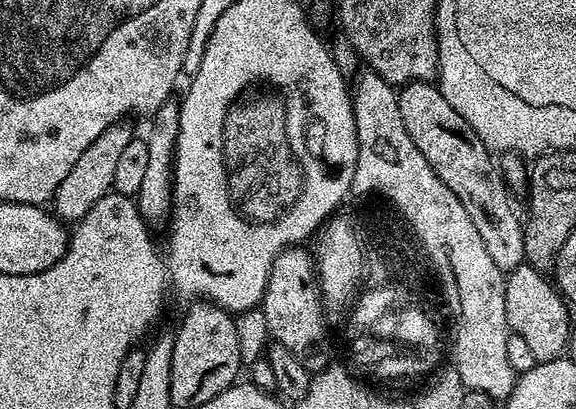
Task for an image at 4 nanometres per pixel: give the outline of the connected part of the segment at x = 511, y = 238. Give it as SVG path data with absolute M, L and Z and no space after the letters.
M434 81L408 82L398 91L401 120L405 120L405 132L413 136L413 144L429 160L429 168L437 172L441 184L461 200L465 212L469 212L469 220L473 220L481 240L485 240L485 249L493 259L493 264L504 272L510 272L524 265L525 240L523 239L524 223L521 214L515 211L511 203L512 195L503 181L502 173L493 157L492 151L473 132L473 128L445 100Z

